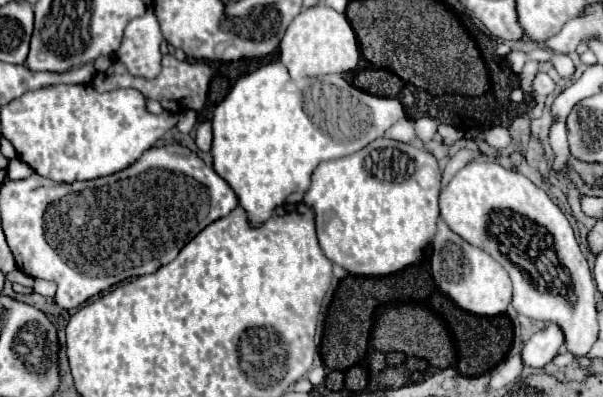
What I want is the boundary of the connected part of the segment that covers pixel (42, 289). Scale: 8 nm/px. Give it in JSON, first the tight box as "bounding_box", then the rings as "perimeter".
{"bounding_box":[33,279,57,297],"perimeter":[[[35,279],[33,291],[39,293],[39,295],[45,295],[45,297],[55,297],[57,283],[53,283],[53,281],[45,281],[45,279]]]}

